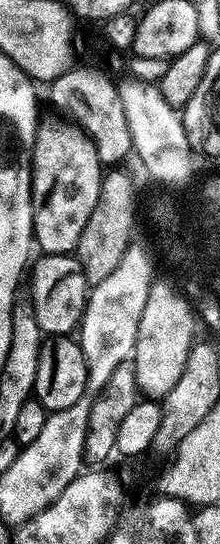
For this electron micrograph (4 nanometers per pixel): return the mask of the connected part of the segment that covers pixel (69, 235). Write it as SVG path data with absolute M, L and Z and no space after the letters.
M40 122L35 148L31 150L31 229L34 242L43 255L71 255L76 250L94 207L99 203L104 174L104 164L100 163L90 139L80 137L77 131L61 123Z

